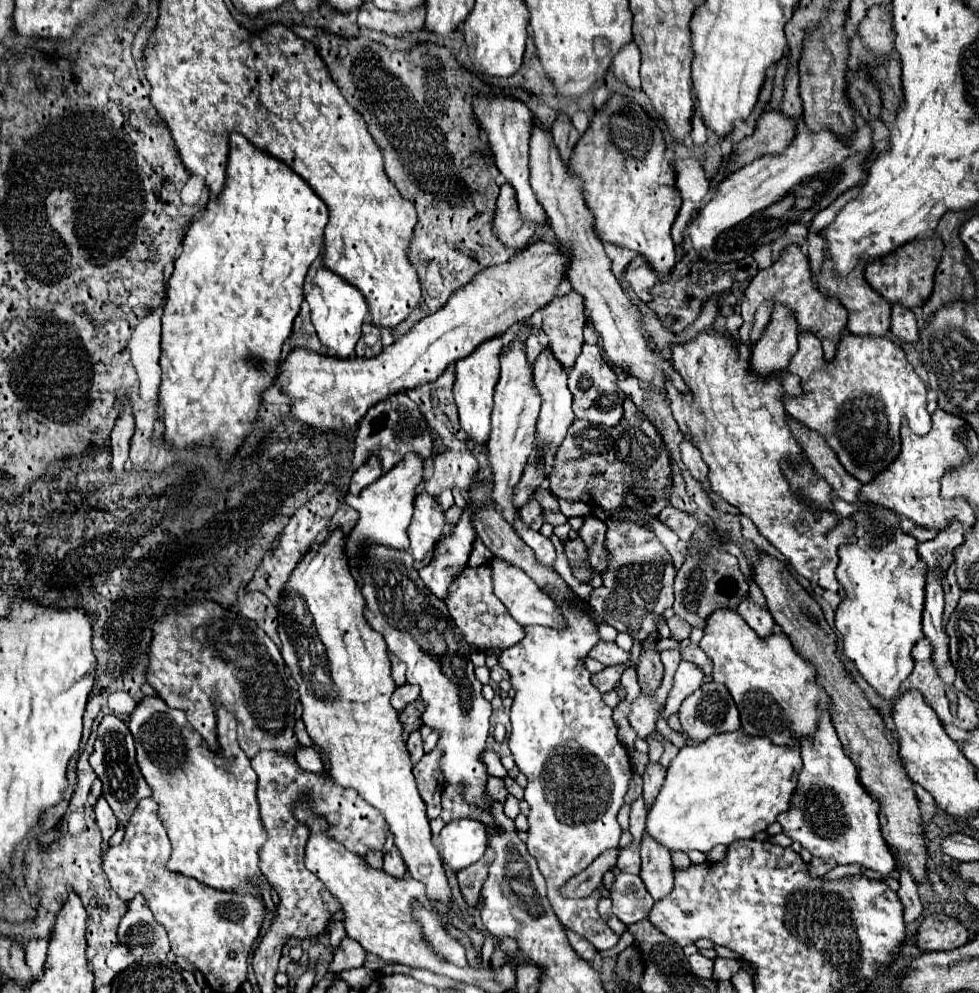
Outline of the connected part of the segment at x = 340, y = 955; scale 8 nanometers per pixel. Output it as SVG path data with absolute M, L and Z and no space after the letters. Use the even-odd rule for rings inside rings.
M345 938L341 942L341 946L335 950L335 956L333 956L333 962L331 962L329 970L331 972L343 972L343 970L349 970L349 968L363 966L365 960L367 960L365 948L361 948L351 938Z

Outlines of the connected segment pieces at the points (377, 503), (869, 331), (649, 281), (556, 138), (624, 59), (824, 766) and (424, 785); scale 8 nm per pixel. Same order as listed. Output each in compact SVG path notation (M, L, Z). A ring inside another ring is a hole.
M409 454L409 458L403 458L389 474L383 474L373 486L367 486L359 496L345 496L345 502L359 512L359 520L351 528L351 532L345 536L345 548L347 548L347 560L351 564L351 572L355 582L361 586L361 574L359 574L359 562L361 562L361 546L367 550L369 546L385 546L393 550L409 550L409 538L407 538L407 526L413 516L413 498L415 490L423 478L423 462L417 458L417 454Z
M825 258L823 270L819 274L819 290L825 292L825 296L833 296L837 298L849 312L849 322L847 322L847 330L851 334L859 334L859 336L877 336L877 338L887 338L891 332L891 304L885 302L885 298L881 298L867 282L863 276L863 266L857 266L857 270L853 270L853 274L845 276L845 278L837 278L833 274L833 264L829 262L829 258Z
M635 256L635 258L629 262L629 266L625 268L625 272L627 272L627 282L629 282L629 286L633 288L635 296L637 296L643 304L647 304L647 302L651 300L649 290L657 284L657 278L653 278L653 270L649 270L649 266L645 266L645 258Z
M559 114L557 120L555 120L555 124L551 126L551 136L553 136L553 144L557 146L557 150L559 150L559 154L561 154L563 164L569 164L569 158L571 158L571 154L573 154L573 148L575 148L577 140L581 138L581 136L577 134L577 130L573 128L571 120L569 120L567 116Z
M631 42L631 46L621 50L613 58L613 74L615 74L615 78L619 78L619 82L623 82L633 92L641 90L641 80L639 80L639 48L635 46L635 42Z
M827 714L821 716L821 730L813 742L801 742L803 768L787 812L777 816L783 834L799 842L815 858L835 860L835 864L861 864L879 874L893 872L893 856L879 830L879 804L863 788L855 764L843 752L835 726Z
M433 750L433 752L425 754L413 766L417 788L421 792L421 798L427 804L427 816L431 820L441 814L441 792L445 790L445 780L441 778L441 770L437 766L437 758L439 758L439 750Z

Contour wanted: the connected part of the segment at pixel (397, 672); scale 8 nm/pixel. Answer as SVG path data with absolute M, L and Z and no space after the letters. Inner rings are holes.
M389 654L389 660L391 660L391 670L393 670L393 682L397 686L405 684L405 664L401 660L397 660L395 654Z

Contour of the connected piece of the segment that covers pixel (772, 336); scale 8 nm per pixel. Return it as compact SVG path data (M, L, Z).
M775 306L769 324L765 326L759 342L753 346L749 364L753 374L771 378L787 368L789 360L797 352L797 324L789 318L785 306Z

